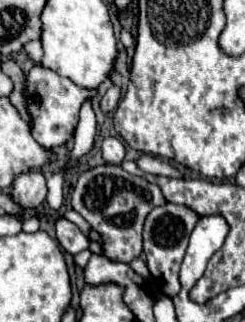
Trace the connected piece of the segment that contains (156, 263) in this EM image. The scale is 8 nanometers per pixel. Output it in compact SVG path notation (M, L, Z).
M165 204L159 208L153 208L151 214L145 220L145 228L143 228L143 252L147 258L147 266L151 276L155 278L159 290L165 296L175 296L181 290L179 284L179 266L183 260L183 254L187 250L187 242L189 236L197 224L199 216L193 214L193 210L189 210L187 206L177 206L177 204Z

